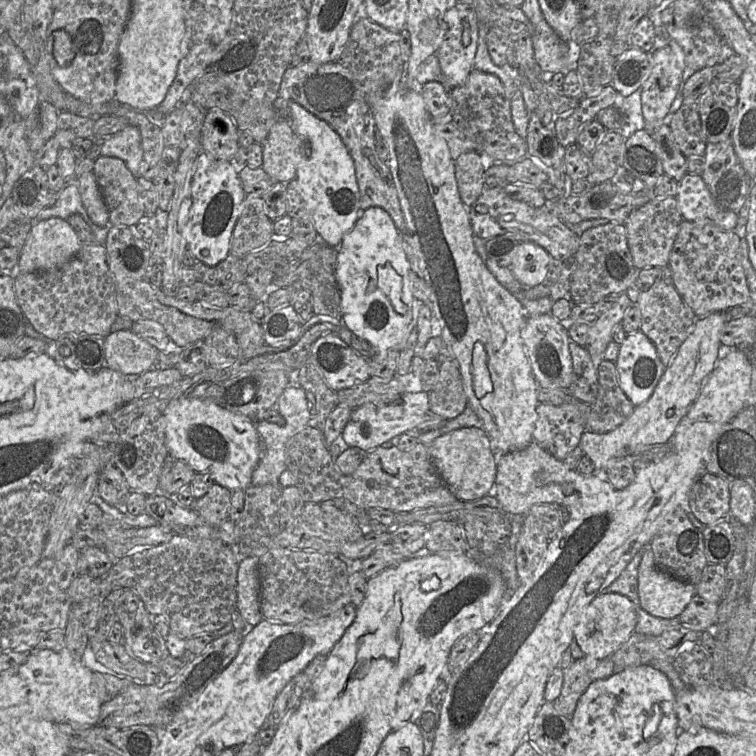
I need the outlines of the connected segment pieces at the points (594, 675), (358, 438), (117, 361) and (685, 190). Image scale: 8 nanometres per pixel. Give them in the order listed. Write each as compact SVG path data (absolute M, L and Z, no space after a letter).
M585 655L583 658L574 660L570 666L563 669L563 684L561 693L558 698L552 702L553 707L558 713L568 719L571 719L576 710L579 699L589 685L596 680L608 678L617 671L620 670L615 667L611 658L597 659Z
M404 392L395 400L369 402L353 409L341 436L349 447L359 448L362 452L369 452L391 442L397 436L415 429L428 412L427 392Z
M131 329L110 332L104 337L105 367L124 375L148 371L159 351Z
M686 173L678 182L676 195L684 220L710 219L725 230L734 231L738 213L719 208L701 175Z

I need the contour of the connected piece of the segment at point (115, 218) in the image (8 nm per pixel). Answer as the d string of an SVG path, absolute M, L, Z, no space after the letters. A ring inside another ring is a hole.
M100 155L93 174L109 212L111 226L134 227L146 214L137 191L137 177L116 157Z

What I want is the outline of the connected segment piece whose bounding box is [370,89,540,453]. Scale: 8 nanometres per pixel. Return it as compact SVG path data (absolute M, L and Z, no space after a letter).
M406 89L399 93L385 93L370 105L375 119L377 130L382 135L388 150L387 164L392 174L393 182L397 191L400 205L405 218L404 233L401 237L403 249L410 265L410 280L413 296L427 304L432 310L432 337L440 336L446 347L454 355L459 363L459 370L463 388L467 396L468 405L474 410L481 420L481 428L487 433L491 441L491 449L499 449L500 452L511 452L523 449L533 442L533 431L537 420L538 384L532 373L531 365L527 357L521 330L529 316L523 304L501 285L494 275L486 268L484 262L478 255L473 243L474 232L470 223L469 207L461 200L457 181L455 177L455 164L450 155L446 142L437 135L434 128L434 121L430 117L424 99L420 92Z

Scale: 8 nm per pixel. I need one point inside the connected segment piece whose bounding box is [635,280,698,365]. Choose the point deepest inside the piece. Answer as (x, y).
(666, 320)

